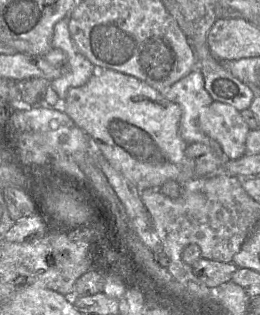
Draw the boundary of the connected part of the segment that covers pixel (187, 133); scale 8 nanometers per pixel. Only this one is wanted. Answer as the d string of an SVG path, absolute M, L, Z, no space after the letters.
M195 68L190 74L159 92L181 107L179 134L186 143L205 144L219 157L226 158L218 142L198 128L201 110L214 102L204 87L203 75L199 69Z

